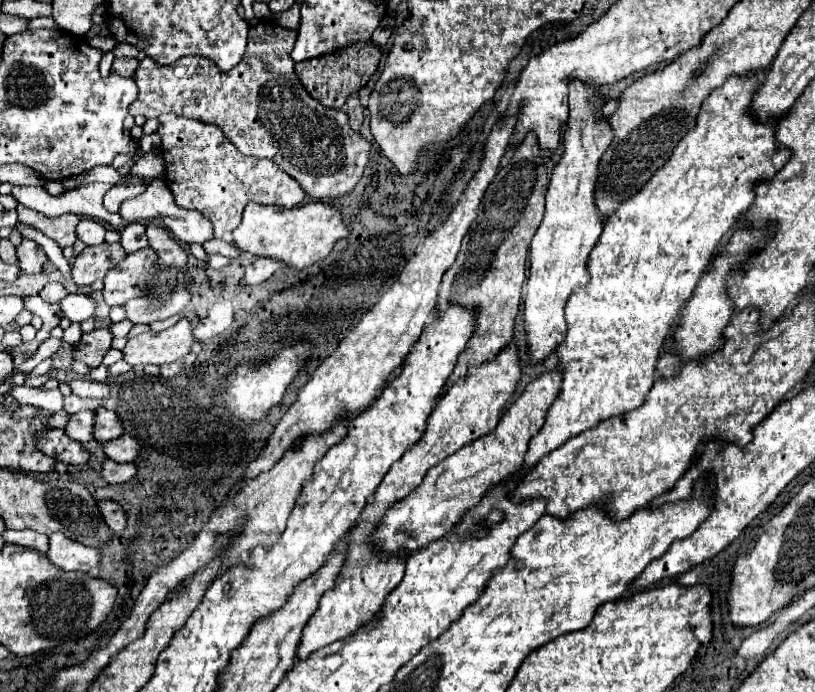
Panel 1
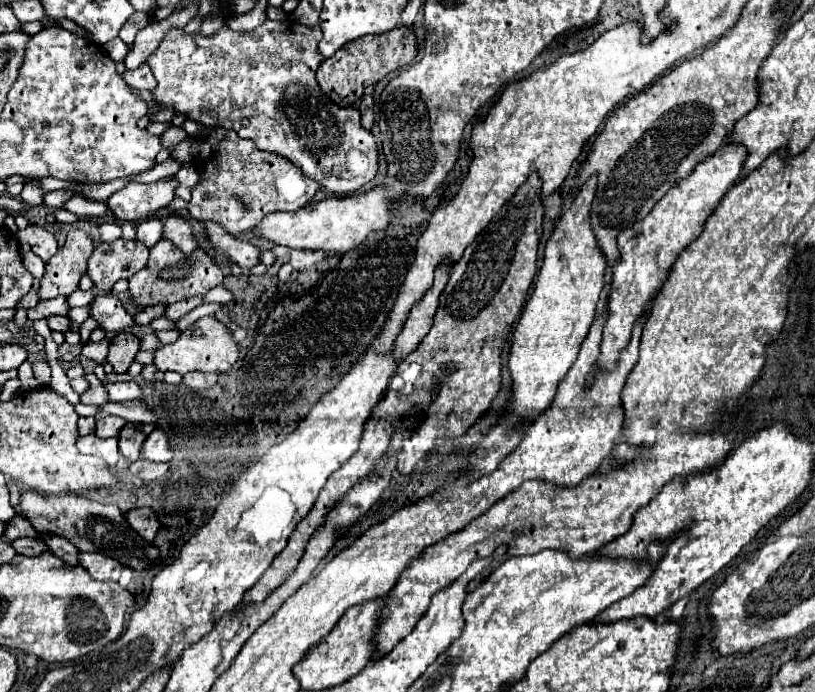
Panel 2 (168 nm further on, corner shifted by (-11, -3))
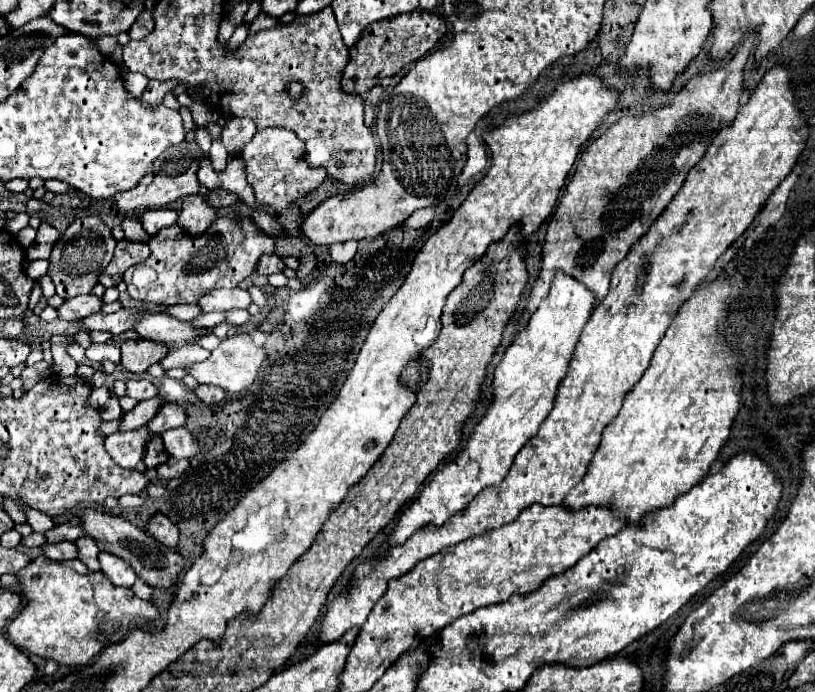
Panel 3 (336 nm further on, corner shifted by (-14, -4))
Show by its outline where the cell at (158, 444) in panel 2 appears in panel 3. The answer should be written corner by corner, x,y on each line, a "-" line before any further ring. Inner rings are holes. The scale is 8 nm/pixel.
172,428
172,430
166,430
162,434
162,442
164,442
164,448
166,452
172,456
172,458
192,458
196,452
198,452
198,444
194,440
194,436
184,428

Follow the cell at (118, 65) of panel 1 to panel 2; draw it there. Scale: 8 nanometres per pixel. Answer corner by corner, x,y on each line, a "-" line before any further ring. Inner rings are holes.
145,63
135,71
125,71
123,79
135,89
149,89
149,91
155,89
155,77
151,75
151,69

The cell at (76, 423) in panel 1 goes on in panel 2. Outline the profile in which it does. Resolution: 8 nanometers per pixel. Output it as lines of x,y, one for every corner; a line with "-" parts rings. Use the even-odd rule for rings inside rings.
103,417
103,419
97,419
97,429
95,429
95,435
105,439
105,437
115,437
123,427
127,425
125,419
121,417

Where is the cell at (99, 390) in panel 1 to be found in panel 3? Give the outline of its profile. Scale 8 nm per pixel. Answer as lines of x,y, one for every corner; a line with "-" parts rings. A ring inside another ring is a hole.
128,380
126,382
126,396
134,400
148,400
158,394
158,388
150,380

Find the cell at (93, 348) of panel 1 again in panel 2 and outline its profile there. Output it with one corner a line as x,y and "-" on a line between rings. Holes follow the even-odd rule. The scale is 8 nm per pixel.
127,331
117,333
111,339
107,361
113,365
115,373
127,373
127,369
135,361
135,355
139,349
141,349
139,339
133,333
127,333

